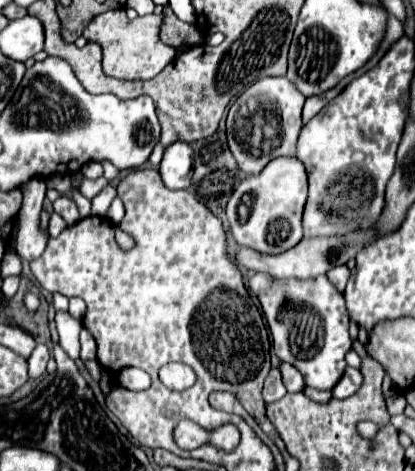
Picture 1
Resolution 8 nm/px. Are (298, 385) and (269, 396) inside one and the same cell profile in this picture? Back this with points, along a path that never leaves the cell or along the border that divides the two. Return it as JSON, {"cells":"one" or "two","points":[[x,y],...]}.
{"cells":"two","points":[[278,368],[280,370],[282,381],[284,382],[285,388],[287,389],[288,393]]}

